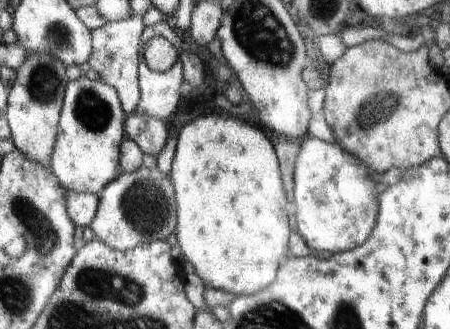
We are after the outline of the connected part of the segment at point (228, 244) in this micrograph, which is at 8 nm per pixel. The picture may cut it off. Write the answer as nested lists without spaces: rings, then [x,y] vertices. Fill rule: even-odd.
[[[221,111],[198,116],[189,124],[184,124],[178,134],[178,143],[170,175],[173,181],[177,205],[175,235],[182,255],[185,258],[185,267],[197,273],[205,285],[211,285],[217,290],[224,290],[237,296],[257,294],[260,290],[267,288],[276,279],[277,269],[285,262],[287,257],[291,256],[289,250],[289,224],[291,224],[291,228],[293,228],[293,224],[292,218],[287,216],[287,214],[291,214],[291,208],[284,186],[281,184],[280,168],[277,166],[278,158],[271,144],[272,142],[265,138],[263,132],[259,132],[257,128],[247,124],[247,119],[238,119]]]

